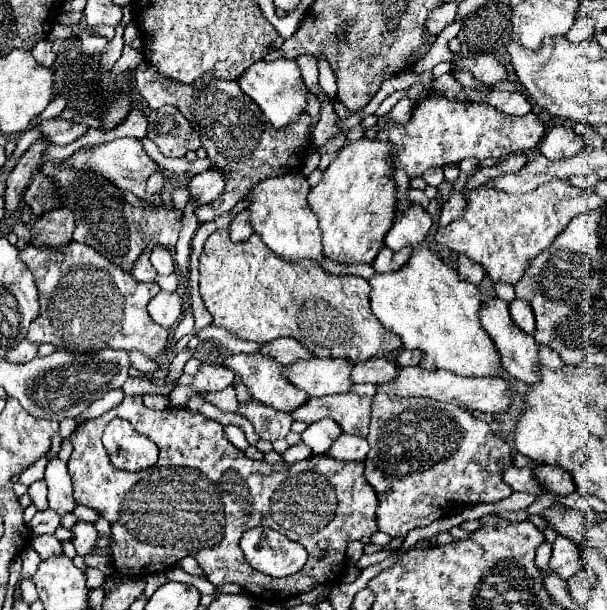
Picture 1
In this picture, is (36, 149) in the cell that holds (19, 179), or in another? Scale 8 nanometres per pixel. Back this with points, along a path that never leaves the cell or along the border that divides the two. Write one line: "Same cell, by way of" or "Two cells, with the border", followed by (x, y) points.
Same cell, by way of (25, 171)

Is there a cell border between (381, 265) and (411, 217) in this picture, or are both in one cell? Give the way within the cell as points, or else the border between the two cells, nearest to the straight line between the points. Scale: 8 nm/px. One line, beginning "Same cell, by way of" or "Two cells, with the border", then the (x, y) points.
Two cells, with the border (385, 246), (387, 246), (390, 249), (390, 252), (399, 252), (402, 248), (407, 248), (408, 246), (412, 248)

